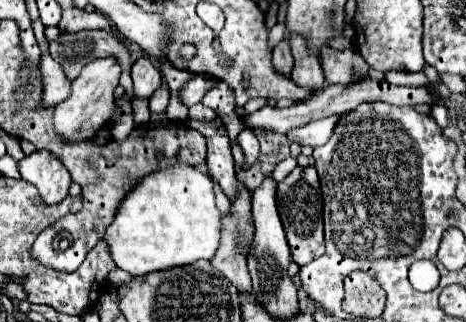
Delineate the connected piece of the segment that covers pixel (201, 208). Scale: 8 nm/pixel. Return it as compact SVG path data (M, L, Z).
M179 162L179 166L173 166L173 170L147 174L147 178L143 178L143 182L139 182L139 186L135 186L127 198L123 198L111 226L103 234L103 242L107 242L111 258L121 270L129 272L131 276L145 276L149 272L185 266L197 260L211 260L219 248L221 220L223 216L215 206L211 178L203 170L183 166L183 162Z

